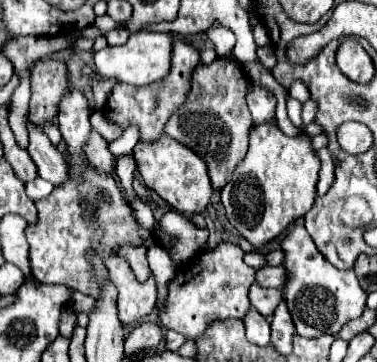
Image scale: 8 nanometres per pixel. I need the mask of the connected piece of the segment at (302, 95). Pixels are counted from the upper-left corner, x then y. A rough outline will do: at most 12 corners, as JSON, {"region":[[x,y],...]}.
{"region":[[294,80],[290,96],[300,102],[310,100],[310,90],[302,80]]}

